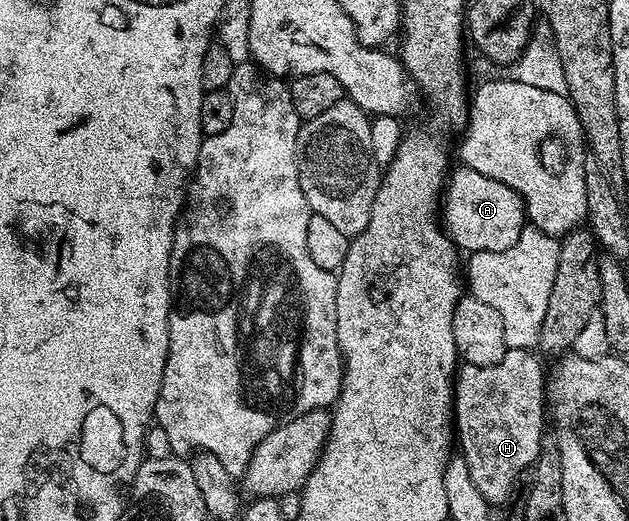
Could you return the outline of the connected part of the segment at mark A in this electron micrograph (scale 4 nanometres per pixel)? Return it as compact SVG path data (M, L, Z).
M464 165L458 168L448 176L443 192L443 227L454 247L465 253L511 249L527 226L521 195L495 177L483 177Z

